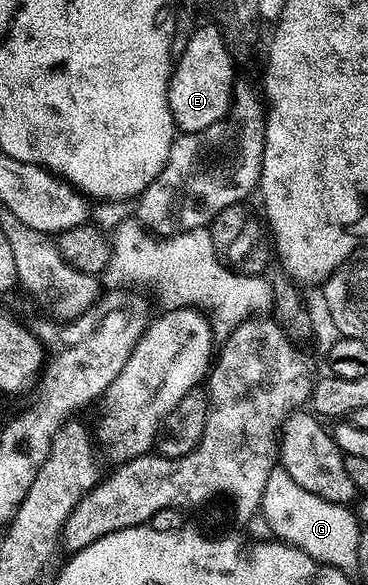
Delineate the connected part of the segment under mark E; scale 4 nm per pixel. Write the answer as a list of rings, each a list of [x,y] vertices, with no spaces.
[[[196,25],[192,39],[186,45],[185,56],[174,63],[167,99],[176,127],[184,134],[196,134],[227,117],[237,85],[237,67],[218,25]]]

